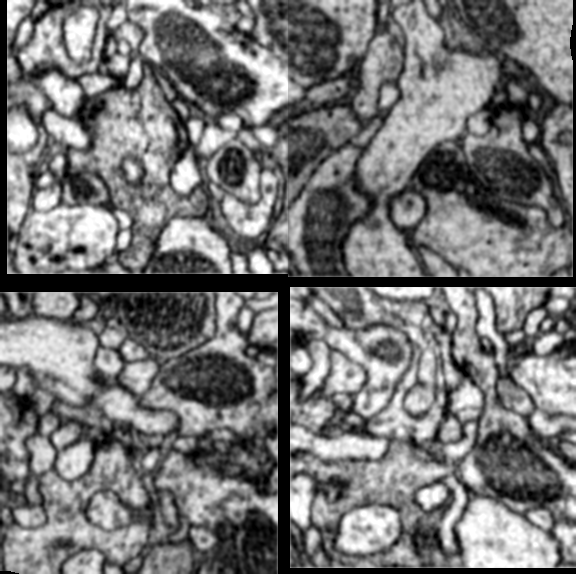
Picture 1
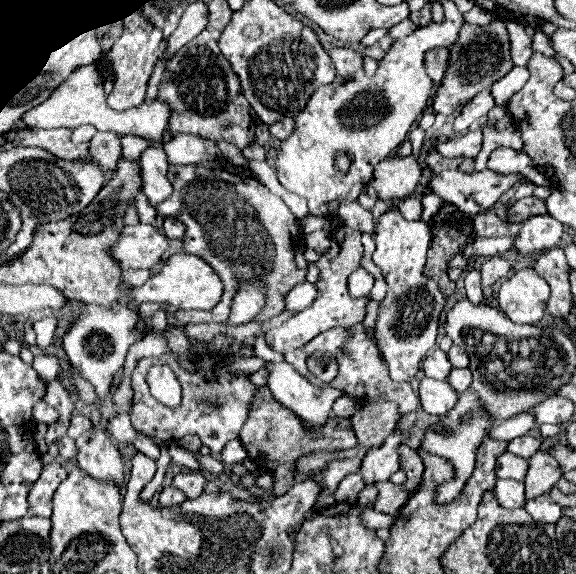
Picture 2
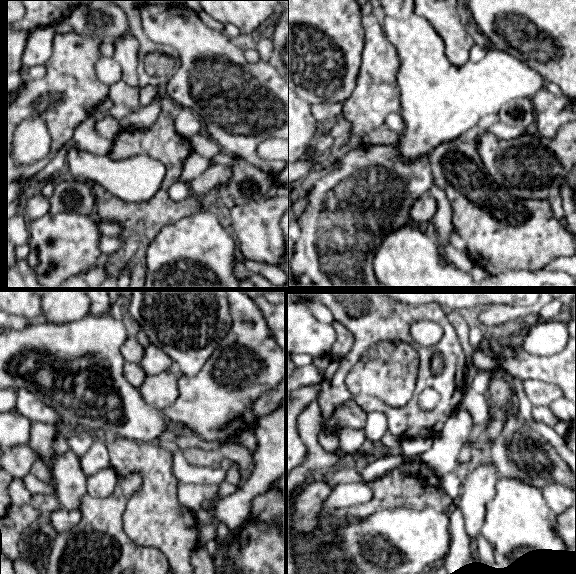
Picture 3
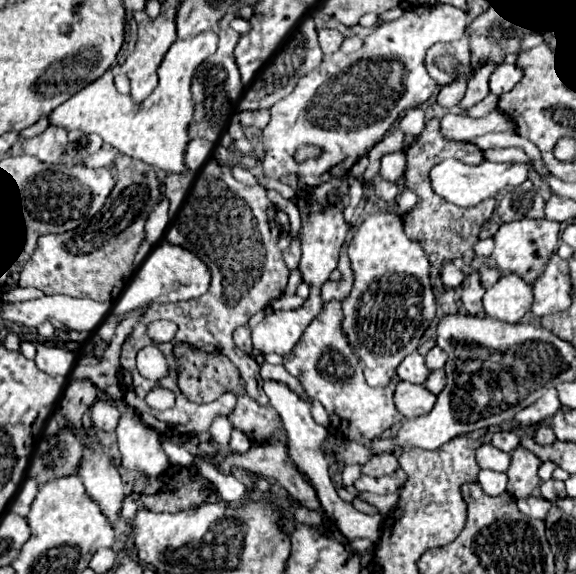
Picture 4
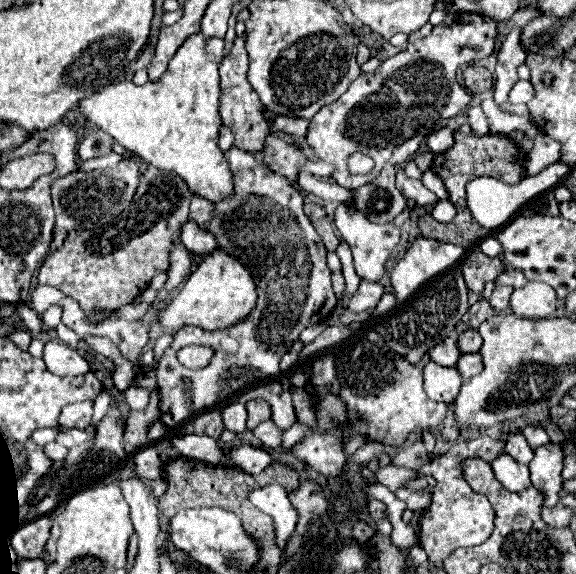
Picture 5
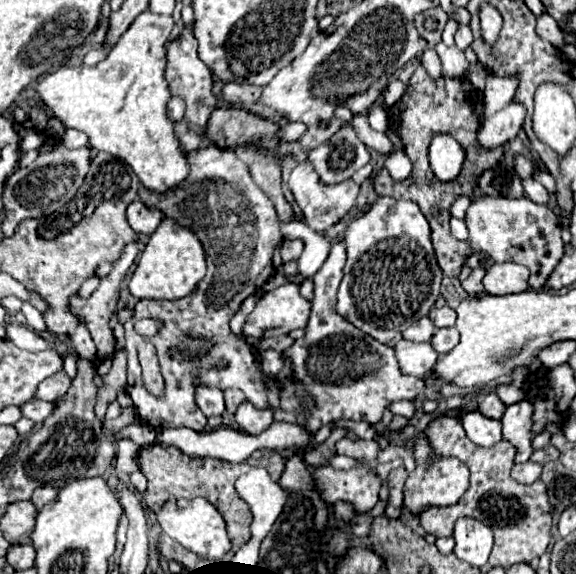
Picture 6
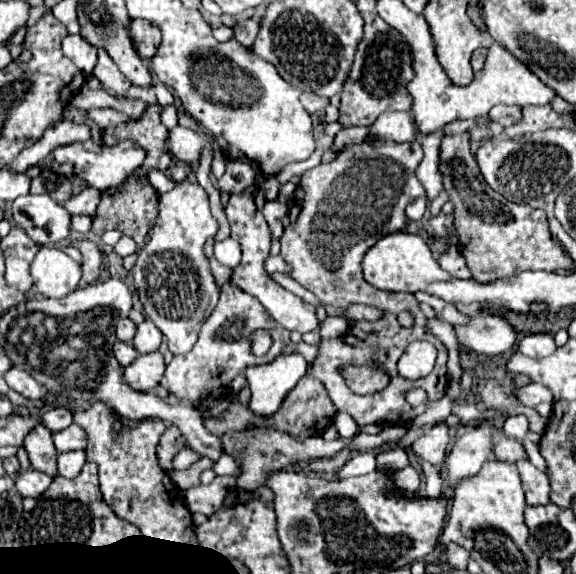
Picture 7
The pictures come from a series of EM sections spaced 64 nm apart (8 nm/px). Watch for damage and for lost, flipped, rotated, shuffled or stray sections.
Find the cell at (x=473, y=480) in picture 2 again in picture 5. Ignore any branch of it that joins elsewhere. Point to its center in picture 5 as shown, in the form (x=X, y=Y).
(x=458, y=517)

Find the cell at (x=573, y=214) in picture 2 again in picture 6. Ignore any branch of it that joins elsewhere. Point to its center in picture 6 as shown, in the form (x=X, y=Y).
(x=535, y=192)

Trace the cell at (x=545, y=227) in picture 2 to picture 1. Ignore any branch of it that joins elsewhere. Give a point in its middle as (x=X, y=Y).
(x=68, y=239)

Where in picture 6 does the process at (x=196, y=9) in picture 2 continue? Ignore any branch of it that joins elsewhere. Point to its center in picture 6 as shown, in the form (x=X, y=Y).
(x=122, y=103)

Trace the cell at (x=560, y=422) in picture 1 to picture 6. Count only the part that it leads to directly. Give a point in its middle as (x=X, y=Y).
(x=35, y=410)

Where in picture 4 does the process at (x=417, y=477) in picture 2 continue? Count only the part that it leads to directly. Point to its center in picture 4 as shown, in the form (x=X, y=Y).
(x=381, y=465)

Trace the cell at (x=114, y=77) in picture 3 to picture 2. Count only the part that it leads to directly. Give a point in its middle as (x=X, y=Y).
(x=503, y=90)

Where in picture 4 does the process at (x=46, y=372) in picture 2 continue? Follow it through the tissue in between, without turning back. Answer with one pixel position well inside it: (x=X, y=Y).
(x=53, y=359)

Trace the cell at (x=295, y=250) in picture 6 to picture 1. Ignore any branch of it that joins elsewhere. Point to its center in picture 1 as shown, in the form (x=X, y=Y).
(x=280, y=262)

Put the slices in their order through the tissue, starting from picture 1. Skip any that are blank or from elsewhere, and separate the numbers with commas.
1, 6, 5, 3, 4, 7, 2

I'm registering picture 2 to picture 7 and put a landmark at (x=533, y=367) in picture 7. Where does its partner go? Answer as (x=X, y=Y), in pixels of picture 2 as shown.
(x=51, y=382)

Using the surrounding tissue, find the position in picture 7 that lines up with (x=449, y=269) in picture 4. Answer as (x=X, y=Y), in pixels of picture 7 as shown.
(x=118, y=244)

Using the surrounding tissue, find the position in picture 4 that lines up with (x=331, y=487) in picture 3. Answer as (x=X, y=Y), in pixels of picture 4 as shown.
(x=260, y=487)

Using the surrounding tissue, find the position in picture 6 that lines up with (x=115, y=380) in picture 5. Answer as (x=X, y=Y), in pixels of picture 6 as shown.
(x=82, y=356)

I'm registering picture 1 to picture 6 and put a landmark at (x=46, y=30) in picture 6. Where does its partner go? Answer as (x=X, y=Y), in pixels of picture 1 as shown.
(x=505, y=16)

